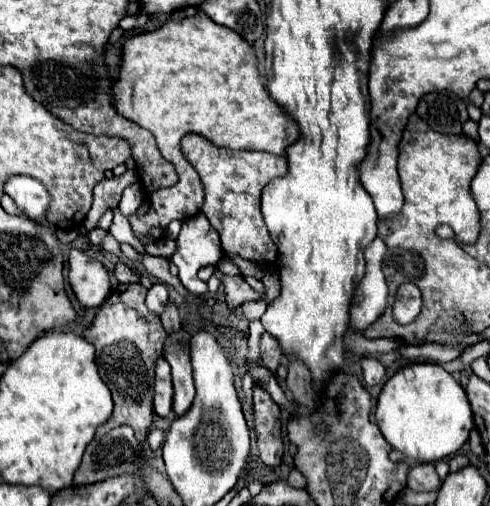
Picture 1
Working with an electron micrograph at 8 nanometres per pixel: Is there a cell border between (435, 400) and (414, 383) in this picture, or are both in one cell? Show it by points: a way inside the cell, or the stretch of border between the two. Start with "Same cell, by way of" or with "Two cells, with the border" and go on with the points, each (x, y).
Same cell, by way of (423, 388)

